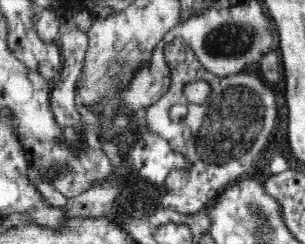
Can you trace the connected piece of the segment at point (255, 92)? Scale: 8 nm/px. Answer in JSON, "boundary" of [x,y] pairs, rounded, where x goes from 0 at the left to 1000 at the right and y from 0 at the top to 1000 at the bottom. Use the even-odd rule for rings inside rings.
{"boundary":[[[574,156],[538,189],[534,225],[561,295],[561,344],[528,406],[482,443],[462,525],[475,541],[515,545],[548,574],[567,619],[630,668],[620,701],[570,701],[541,730],[544,795],[521,811],[525,848],[574,857],[626,889],[675,852],[738,754],[777,742],[790,713],[816,705],[830,648],[895,533],[908,484],[905,402],[889,352],[830,303],[790,295],[748,316],[698,303],[659,262],[600,156]],[[639,328],[669,328],[692,348],[692,393],[666,426],[636,426],[600,377],[607,348]],[[584,426],[607,430],[620,455],[607,488],[567,500],[554,459]]]}

